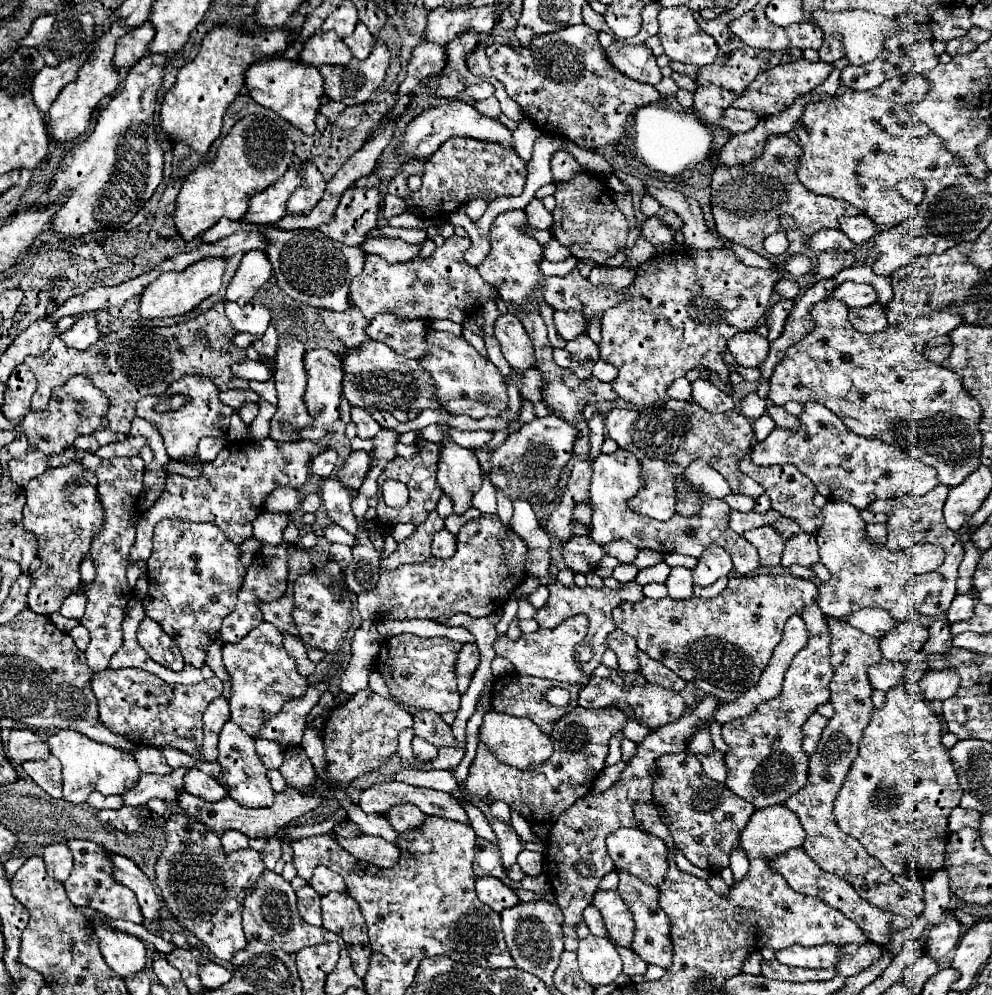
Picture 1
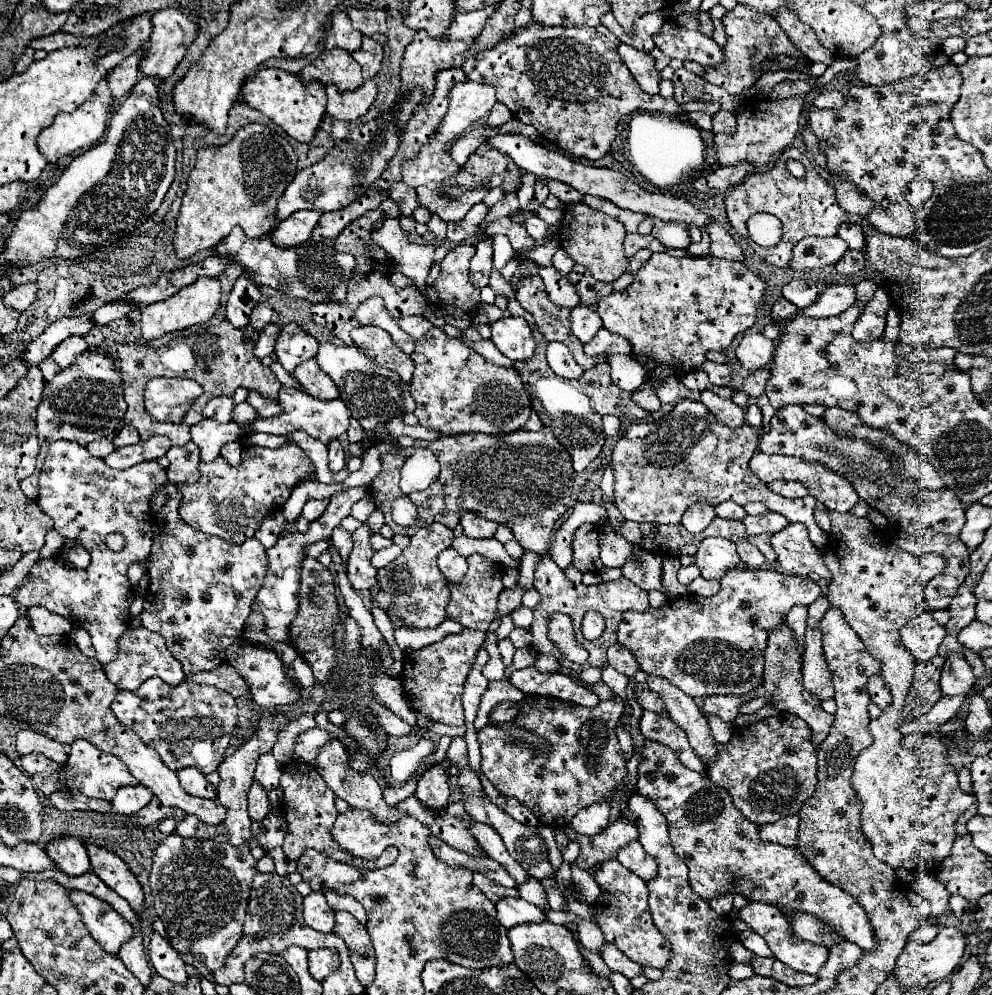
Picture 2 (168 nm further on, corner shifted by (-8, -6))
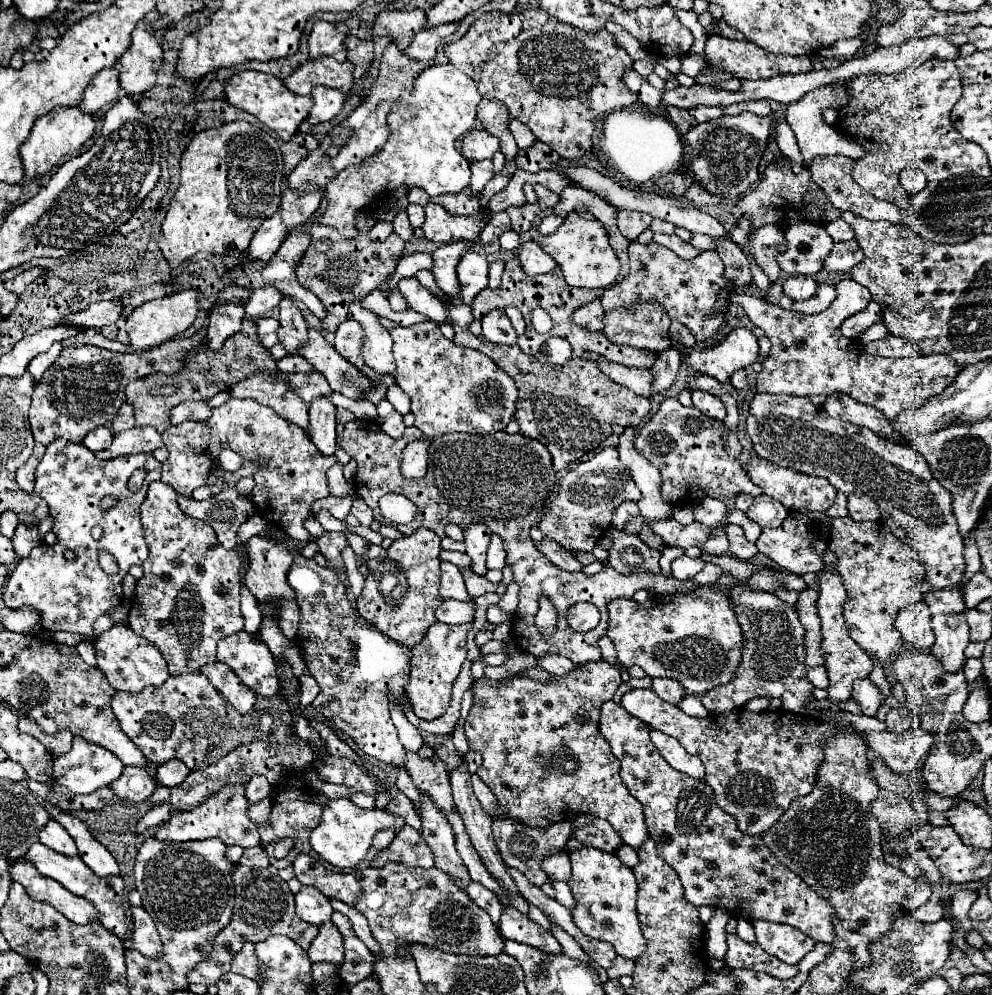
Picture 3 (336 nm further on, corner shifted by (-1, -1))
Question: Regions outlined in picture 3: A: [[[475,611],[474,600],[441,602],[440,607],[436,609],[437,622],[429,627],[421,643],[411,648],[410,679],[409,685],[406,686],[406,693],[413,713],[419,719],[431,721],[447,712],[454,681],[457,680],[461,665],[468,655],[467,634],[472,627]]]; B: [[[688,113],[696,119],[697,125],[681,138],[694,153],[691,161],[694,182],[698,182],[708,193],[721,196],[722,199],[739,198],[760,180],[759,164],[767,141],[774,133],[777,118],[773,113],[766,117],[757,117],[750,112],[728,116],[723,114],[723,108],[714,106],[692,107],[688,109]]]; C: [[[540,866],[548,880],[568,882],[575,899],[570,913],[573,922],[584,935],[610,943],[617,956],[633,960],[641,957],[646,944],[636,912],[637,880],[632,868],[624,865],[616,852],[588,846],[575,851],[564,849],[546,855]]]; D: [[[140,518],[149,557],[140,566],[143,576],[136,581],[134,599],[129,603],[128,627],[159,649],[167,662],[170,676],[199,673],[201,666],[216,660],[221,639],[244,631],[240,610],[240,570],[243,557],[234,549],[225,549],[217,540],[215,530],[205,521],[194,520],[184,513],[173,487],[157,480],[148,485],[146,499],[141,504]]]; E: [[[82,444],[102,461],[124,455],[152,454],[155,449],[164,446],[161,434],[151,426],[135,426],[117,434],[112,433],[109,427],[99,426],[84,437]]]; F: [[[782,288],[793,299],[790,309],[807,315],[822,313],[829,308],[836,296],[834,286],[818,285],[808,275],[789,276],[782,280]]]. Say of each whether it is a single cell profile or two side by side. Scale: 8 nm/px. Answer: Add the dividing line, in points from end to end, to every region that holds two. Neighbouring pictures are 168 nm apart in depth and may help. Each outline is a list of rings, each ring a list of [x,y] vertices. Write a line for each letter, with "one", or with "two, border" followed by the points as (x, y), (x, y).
A: two, border (437, 622), (440, 621), (452, 625), (461, 622), (468, 622), (470, 624)
B: two, border (723, 115), (717, 116), (714, 119), (697, 122)
C: two, border (570, 851), (571, 874), (568, 882)
D: one
E: two, border (114, 434), (108, 446), (94, 452)
F: two, border (820, 285), (811, 296), (797, 299), (793, 302)

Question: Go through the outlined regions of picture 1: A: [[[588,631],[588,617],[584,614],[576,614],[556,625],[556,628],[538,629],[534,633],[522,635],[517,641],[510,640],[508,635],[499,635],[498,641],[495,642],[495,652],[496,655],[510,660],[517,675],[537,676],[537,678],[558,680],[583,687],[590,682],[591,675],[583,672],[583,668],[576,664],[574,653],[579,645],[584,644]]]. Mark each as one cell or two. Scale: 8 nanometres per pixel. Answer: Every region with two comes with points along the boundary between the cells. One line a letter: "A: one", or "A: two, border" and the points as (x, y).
A: one

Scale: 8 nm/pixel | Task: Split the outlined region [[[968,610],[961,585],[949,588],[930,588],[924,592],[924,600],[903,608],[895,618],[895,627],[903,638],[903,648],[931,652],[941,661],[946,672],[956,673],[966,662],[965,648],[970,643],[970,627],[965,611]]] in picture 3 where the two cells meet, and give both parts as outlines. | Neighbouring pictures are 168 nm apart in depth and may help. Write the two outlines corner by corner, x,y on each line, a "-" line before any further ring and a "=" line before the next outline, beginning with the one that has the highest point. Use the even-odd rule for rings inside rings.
958,584
949,588
927,587
924,592
924,602
930,609
930,616
932,616
931,630
933,630
936,638
930,652
941,661
941,665
946,669
946,672
956,673
966,662
964,652
970,643
970,627
964,614
968,608
963,589
=
924,600
903,608
895,618
895,627
903,638
903,648
930,652
936,639
931,630
931,621
930,609

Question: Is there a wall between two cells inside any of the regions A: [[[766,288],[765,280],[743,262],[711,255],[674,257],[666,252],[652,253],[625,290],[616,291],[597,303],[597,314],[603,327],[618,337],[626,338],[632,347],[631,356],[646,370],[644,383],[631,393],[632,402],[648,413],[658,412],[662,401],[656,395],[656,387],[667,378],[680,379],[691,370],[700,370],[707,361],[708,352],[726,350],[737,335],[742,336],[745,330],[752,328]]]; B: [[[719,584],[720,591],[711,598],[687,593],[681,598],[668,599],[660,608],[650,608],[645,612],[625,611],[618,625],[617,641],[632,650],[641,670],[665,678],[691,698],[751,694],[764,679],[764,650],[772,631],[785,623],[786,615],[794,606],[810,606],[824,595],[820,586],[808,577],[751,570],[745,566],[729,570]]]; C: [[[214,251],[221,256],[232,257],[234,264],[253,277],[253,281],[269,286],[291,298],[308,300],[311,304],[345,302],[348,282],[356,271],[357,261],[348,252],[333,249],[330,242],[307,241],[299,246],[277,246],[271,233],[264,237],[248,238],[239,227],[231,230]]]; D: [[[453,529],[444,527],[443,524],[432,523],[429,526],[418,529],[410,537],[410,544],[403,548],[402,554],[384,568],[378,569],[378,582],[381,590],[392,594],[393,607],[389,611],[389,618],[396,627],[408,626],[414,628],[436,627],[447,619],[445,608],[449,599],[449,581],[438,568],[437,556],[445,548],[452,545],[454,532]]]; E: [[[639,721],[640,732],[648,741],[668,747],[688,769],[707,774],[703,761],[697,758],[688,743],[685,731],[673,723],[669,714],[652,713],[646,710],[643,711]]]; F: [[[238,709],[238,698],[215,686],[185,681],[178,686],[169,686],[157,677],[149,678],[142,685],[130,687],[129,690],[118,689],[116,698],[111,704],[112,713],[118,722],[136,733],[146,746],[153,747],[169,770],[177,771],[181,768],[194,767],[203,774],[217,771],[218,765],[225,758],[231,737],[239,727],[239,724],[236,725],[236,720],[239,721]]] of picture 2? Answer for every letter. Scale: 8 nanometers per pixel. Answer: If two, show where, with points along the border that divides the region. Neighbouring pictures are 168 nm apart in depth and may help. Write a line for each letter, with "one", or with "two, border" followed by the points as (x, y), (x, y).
A: one
B: one
C: one
D: one
E: one
F: one

